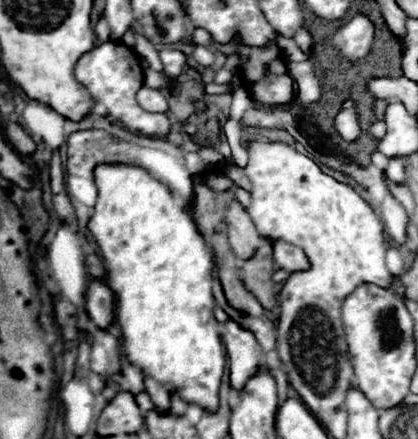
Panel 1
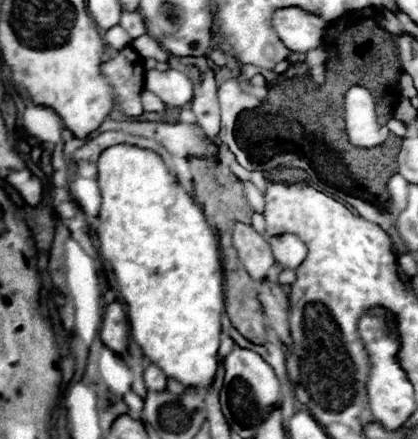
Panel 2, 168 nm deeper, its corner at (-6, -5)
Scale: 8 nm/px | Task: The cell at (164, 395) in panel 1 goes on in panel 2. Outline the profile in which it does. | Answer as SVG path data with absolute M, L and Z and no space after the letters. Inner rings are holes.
M149 365L145 371L145 385L149 391L163 393L163 389L167 389L167 377L163 375L163 371L157 365Z

